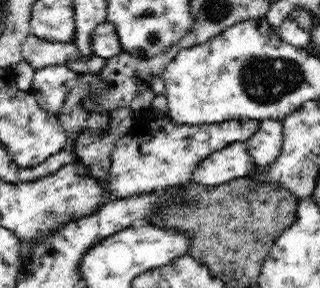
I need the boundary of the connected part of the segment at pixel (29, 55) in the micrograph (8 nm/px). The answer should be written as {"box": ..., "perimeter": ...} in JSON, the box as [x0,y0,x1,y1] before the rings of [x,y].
{"box":[22,34,82,70],"perimeter":[[[32,34],[22,44],[22,58],[35,70],[49,65],[66,65],[71,60],[82,59],[75,43],[51,43]]]}

